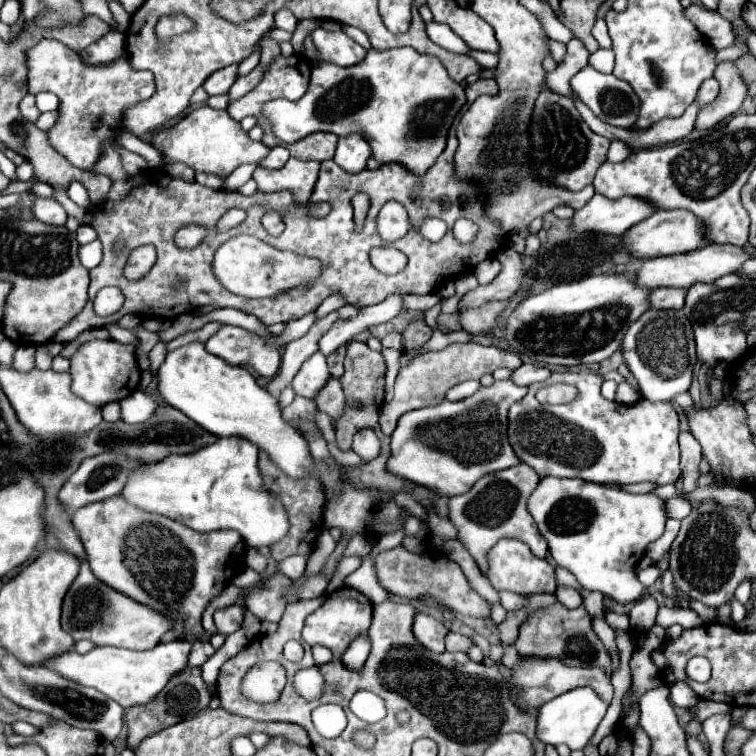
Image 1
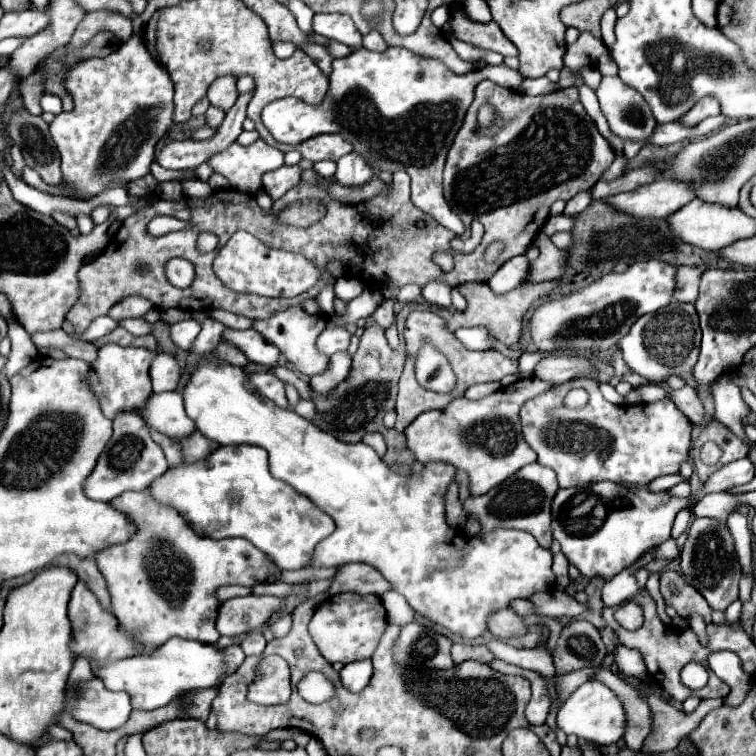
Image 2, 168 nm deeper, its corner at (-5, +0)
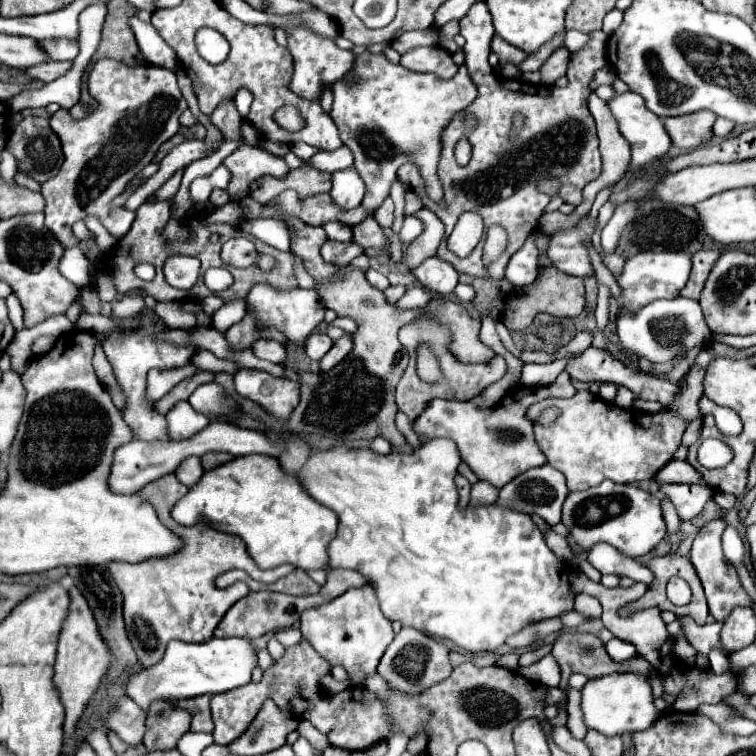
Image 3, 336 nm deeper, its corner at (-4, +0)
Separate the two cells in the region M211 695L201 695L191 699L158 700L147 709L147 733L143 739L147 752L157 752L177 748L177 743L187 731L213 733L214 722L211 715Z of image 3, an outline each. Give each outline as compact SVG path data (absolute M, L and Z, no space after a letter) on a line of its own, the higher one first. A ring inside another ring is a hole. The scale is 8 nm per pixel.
M201 695L177 701L177 706L186 708L192 715L191 731L213 733L214 722L211 715L211 695Z
M175 700L154 701L147 709L147 733L143 739L147 752L177 748L184 733L191 730L192 715Z

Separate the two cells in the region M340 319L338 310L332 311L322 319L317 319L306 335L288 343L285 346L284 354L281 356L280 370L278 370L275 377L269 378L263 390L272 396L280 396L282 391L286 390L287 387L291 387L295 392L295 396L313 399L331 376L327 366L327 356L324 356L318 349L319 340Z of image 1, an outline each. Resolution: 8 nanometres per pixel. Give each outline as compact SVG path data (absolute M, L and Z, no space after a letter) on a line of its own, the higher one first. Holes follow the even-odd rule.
M338 310L332 311L322 319L317 319L306 335L288 343L285 346L284 354L281 356L280 370L275 377L269 378L263 390L272 396L280 396L282 391L291 387L300 366L318 349L318 343L322 335L326 334L334 323L340 319Z
M317 349L309 359L300 366L298 374L295 375L291 384L295 396L313 399L321 387L326 385L327 379L330 379L330 371L327 366L327 356Z

